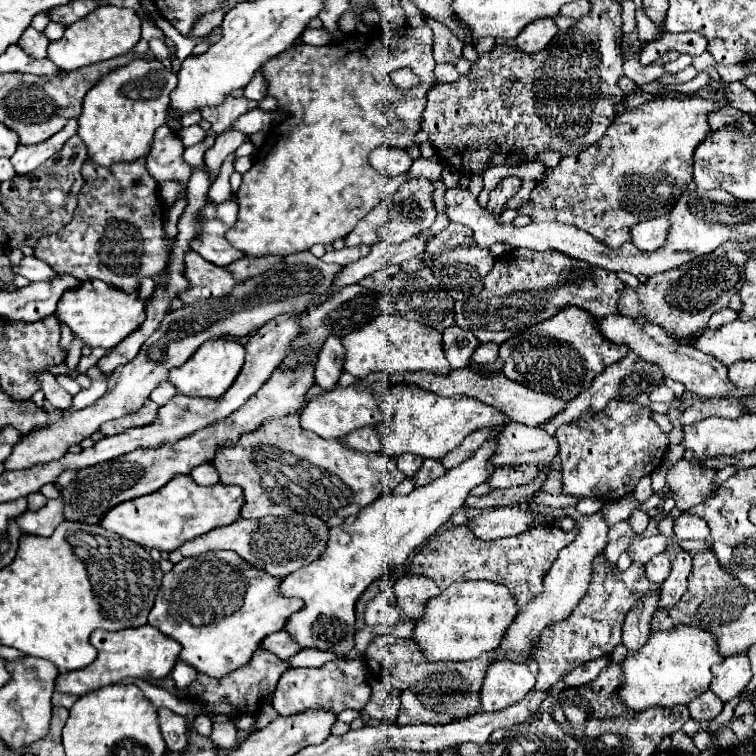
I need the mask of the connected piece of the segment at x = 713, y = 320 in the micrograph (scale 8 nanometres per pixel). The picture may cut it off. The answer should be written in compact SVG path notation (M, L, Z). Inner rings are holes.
M728 307L728 309L720 309L718 313L714 313L714 315L710 317L708 329L718 329L718 327L722 327L722 325L732 323L734 319L738 319L738 313L736 313L736 311L732 311L730 307Z

